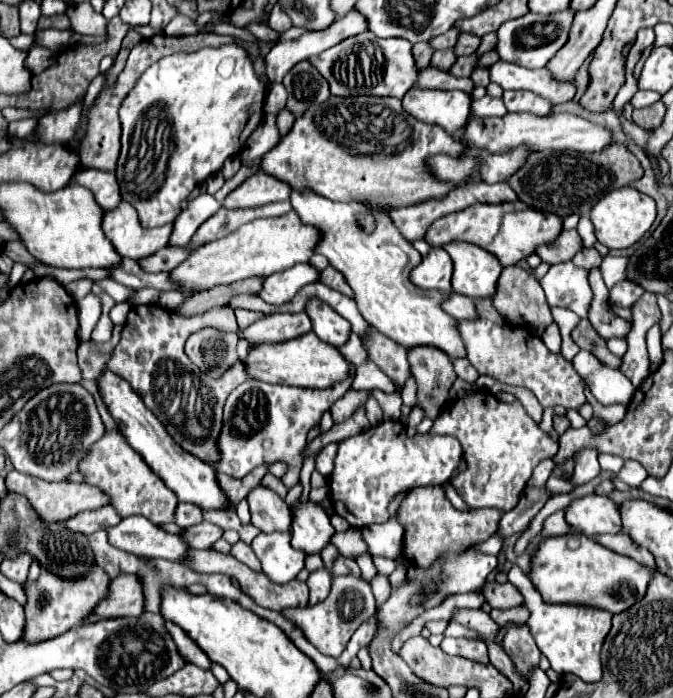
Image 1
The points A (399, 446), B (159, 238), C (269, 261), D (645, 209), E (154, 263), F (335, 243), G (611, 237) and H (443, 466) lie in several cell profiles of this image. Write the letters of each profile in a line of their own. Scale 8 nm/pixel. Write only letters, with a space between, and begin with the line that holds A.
A H
B
C
D G
E
F

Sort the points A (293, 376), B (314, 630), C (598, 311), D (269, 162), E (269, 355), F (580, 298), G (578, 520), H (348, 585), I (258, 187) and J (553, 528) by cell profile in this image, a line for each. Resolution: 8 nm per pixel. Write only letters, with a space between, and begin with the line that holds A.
A E
B H
C
D
F
G
I
J

